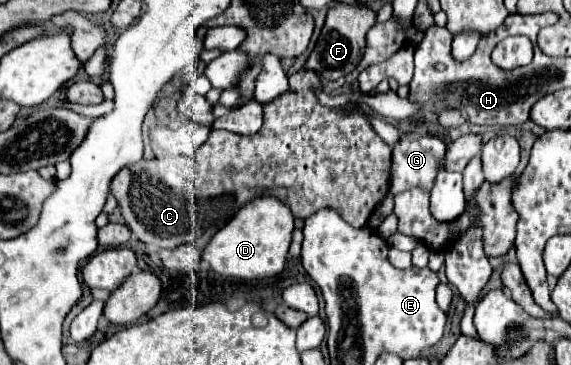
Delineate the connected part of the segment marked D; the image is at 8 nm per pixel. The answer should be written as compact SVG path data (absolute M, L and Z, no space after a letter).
M263 196L251 200L237 212L237 216L233 216L225 228L213 236L213 240L203 250L203 260L207 260L209 266L225 278L255 280L277 276L283 272L287 262L293 222L293 212L279 198Z

